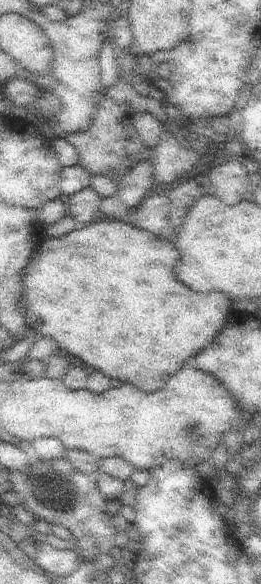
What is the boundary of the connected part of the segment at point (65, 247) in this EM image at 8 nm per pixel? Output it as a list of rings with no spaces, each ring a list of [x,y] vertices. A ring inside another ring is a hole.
[[[96,220],[62,238],[44,236],[24,270],[20,310],[38,338],[52,338],[64,354],[78,358],[84,368],[154,392],[164,388],[168,374],[180,370],[184,360],[194,358],[210,344],[220,334],[230,312],[234,312],[230,296],[218,292],[198,294],[186,288],[174,276],[178,260],[180,254],[168,240],[134,228],[130,220]]]

